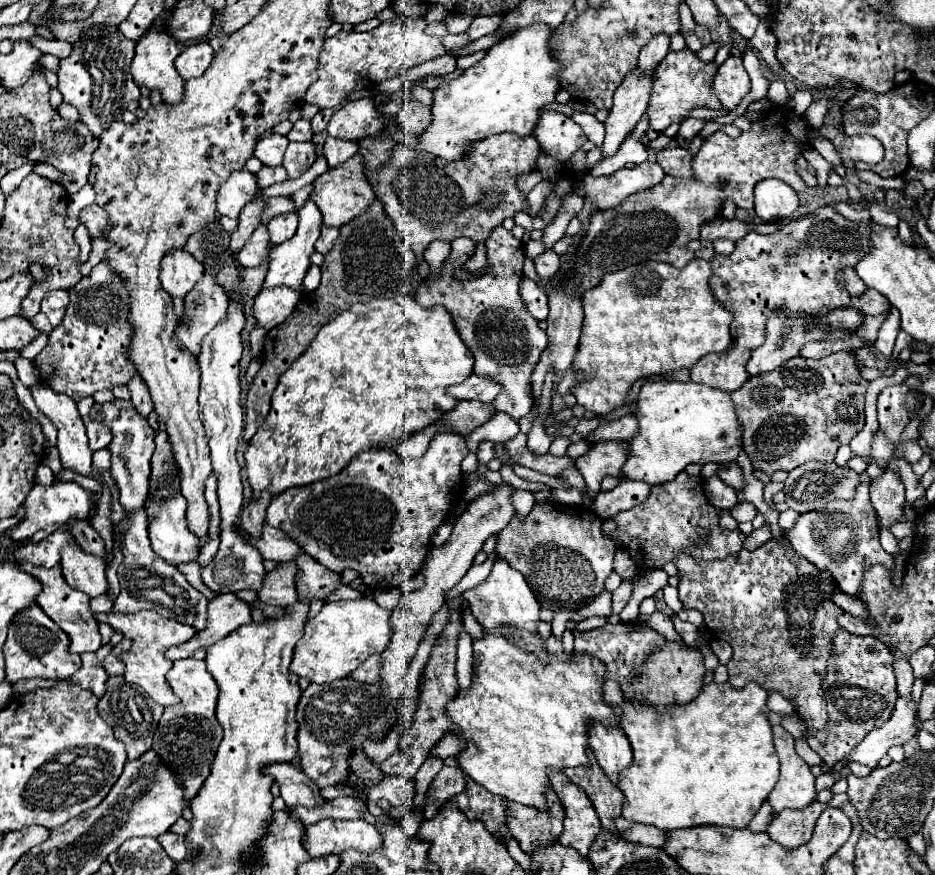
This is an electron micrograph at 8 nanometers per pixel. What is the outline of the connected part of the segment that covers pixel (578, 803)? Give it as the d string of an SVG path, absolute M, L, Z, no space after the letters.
M547 769L551 787L555 789L563 809L565 809L565 821L563 821L563 833L559 837L561 845L577 849L583 857L589 853L589 847L595 839L595 835L601 829L599 817L595 813L595 807L587 799L585 791L569 781L565 773L559 773L555 769Z

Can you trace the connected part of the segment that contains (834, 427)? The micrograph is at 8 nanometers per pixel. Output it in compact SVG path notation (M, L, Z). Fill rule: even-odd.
M843 351L823 359L793 357L771 373L751 377L739 391L731 393L731 399L735 403L739 425L743 427L743 449L749 455L753 469L773 475L779 469L791 471L809 461L833 461L839 445L849 443L865 425L865 389L867 381L861 379L861 369L855 363L855 355Z

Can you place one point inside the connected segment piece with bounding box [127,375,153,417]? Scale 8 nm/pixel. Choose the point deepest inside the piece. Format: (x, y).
(139, 398)

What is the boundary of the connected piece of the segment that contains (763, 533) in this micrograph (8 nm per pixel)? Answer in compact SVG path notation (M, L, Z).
M761 527L761 529L755 529L745 541L743 541L743 547L747 549L747 551L753 551L753 549L757 549L757 547L761 547L765 541L769 541L771 539L771 531L769 531L769 527Z

